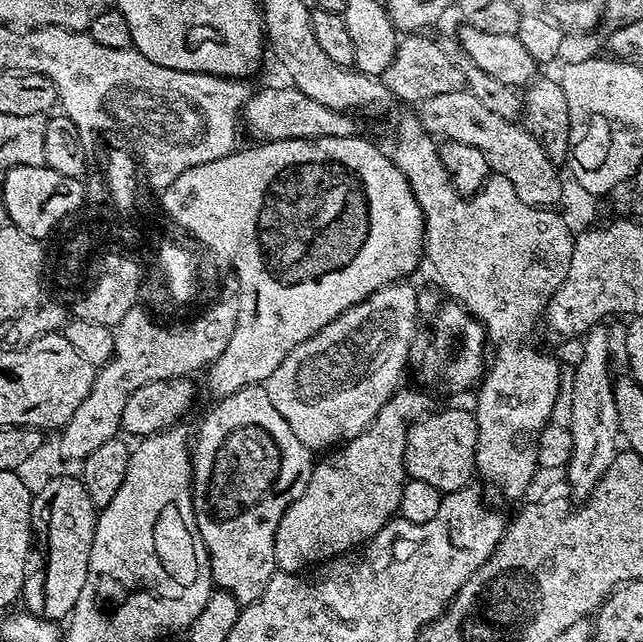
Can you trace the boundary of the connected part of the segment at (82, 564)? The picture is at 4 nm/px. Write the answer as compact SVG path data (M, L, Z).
M79 475L56 476L44 484L44 489L38 492L44 500L52 500L48 504L48 557L44 560L44 597L40 600L38 615L44 620L53 622L67 621L74 606L78 602L78 594L82 594L82 586L86 586L86 574L90 562L90 550L94 542L94 530L98 509L90 502L90 494L86 494L86 486Z

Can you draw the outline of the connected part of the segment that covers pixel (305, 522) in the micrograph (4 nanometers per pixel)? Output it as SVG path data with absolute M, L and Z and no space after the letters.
M406 388L388 399L374 423L358 438L337 447L313 467L306 490L278 522L274 554L279 571L303 573L309 566L351 553L355 544L371 540L399 513L406 479L404 451L410 418L419 418L429 411L429 393Z

